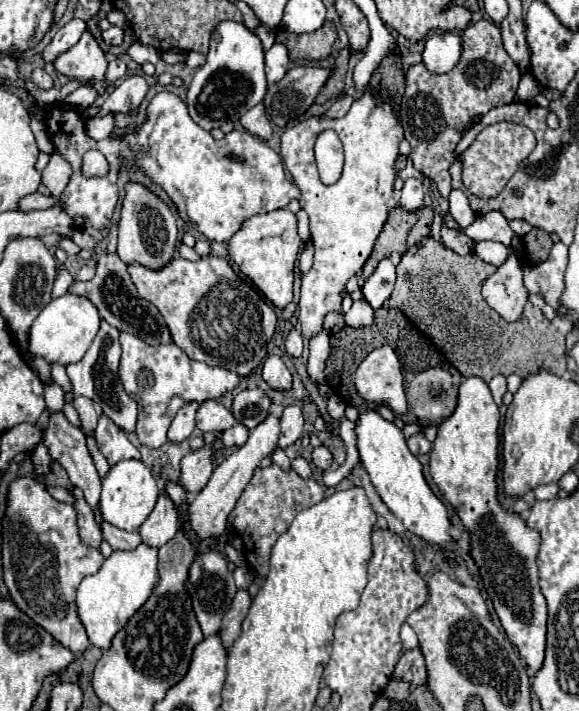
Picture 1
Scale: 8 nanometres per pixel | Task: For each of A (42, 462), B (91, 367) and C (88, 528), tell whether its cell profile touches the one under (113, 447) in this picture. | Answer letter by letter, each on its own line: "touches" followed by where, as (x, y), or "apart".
A: apart
B: touches (114, 422)
C: apart

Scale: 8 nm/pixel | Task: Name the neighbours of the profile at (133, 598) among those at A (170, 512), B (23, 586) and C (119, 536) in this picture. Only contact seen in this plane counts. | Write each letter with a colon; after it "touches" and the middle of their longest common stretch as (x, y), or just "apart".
A: touches (147, 544)
B: touches (76, 602)
C: touches (127, 550)

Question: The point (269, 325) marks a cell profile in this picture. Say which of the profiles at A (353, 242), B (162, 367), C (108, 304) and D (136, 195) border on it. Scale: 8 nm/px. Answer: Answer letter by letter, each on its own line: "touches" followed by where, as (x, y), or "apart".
A: apart
B: touches (206, 363)
C: touches (150, 302)
D: touches (150, 268)

